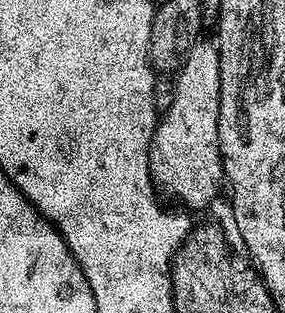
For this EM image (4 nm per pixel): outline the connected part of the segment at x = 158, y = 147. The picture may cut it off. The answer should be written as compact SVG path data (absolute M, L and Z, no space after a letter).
M214 41L196 42L173 81L173 104L169 112L158 119L151 141L151 177L164 195L167 193L180 202L180 207L188 206L183 207L188 211L206 211L220 197L219 189L225 186L223 157L219 147L221 60L218 45Z

